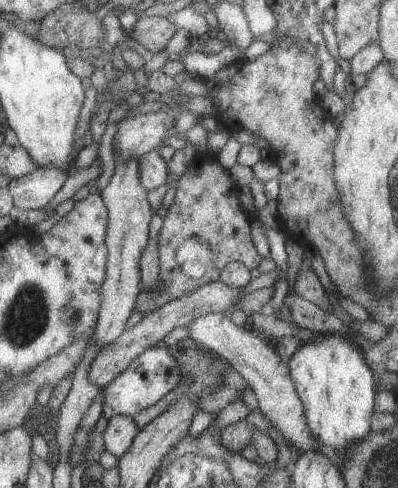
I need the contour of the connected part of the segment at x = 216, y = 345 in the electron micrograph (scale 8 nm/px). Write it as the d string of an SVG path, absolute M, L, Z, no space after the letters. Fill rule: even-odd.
M225 313L200 316L187 327L192 340L195 340L200 346L208 348L212 353L222 356L246 380L246 384L256 394L260 410L268 418L271 426L288 440L289 446L296 446L304 452L318 452L316 438L312 436L312 432L308 428L304 406L295 389L295 382L290 376L287 361L281 359L271 340L263 336L256 336L254 332L232 322L232 319Z

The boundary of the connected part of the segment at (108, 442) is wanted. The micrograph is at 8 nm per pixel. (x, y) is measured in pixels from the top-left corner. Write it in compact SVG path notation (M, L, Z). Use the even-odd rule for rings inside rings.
M120 415L110 418L104 430L104 436L102 436L105 450L118 458L124 456L134 442L134 437L138 434L139 429L131 416Z

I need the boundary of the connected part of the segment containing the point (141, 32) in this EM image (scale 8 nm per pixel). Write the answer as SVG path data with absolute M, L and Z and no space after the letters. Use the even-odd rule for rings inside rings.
M144 17L132 26L130 36L136 45L141 44L146 50L156 53L166 48L178 30L178 26L166 17Z

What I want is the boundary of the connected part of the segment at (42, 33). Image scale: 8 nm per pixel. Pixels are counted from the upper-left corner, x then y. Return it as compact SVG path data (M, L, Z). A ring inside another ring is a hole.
M70 1L43 18L36 39L49 47L76 44L79 49L85 49L99 45L104 38L102 22L96 19L93 11Z

